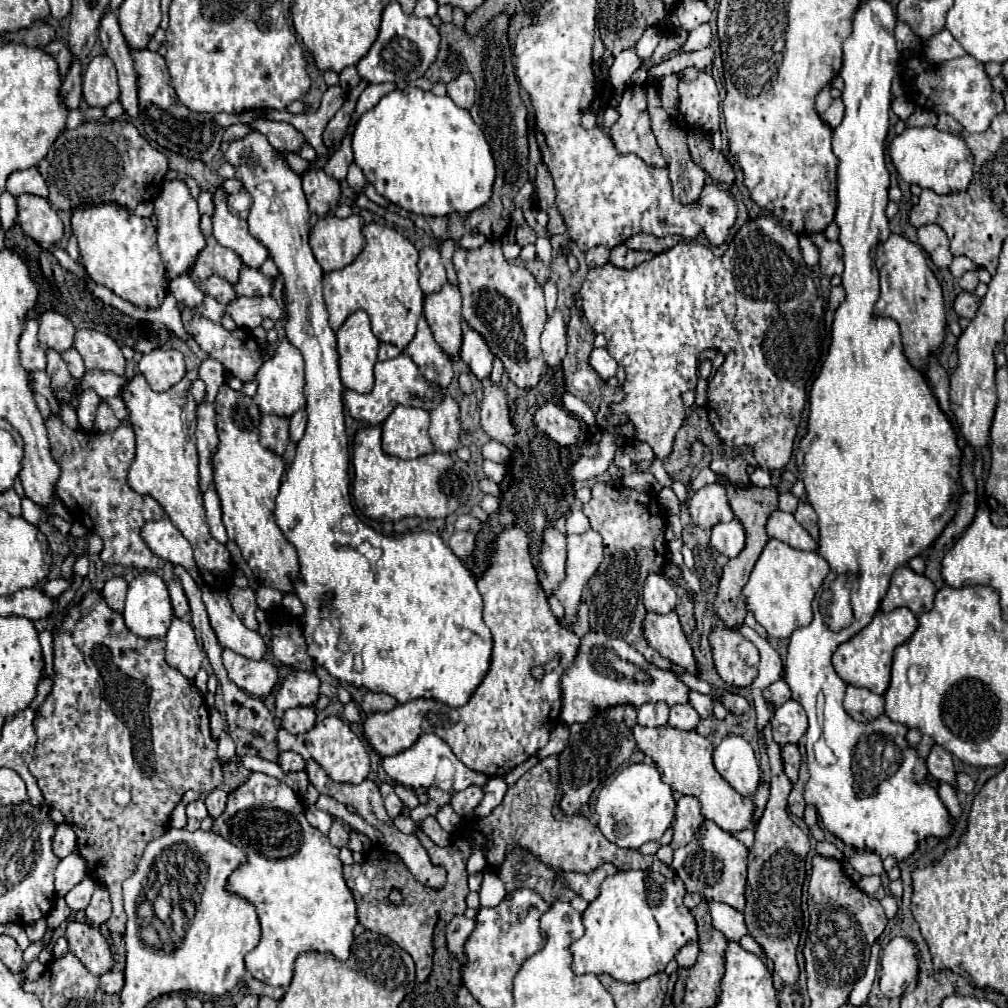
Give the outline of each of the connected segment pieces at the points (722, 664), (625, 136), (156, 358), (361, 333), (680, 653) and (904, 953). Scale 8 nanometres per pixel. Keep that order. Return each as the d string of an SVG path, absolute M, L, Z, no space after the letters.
M718 626L710 634L714 666L726 684L746 688L758 674L758 648L738 630Z
M630 84L618 104L618 120L610 128L610 138L620 154L636 154L648 166L666 166L666 160L656 144L646 110L646 88Z
M156 348L144 354L138 362L138 368L154 392L170 390L186 374L184 356L174 348Z
M358 310L346 318L336 332L340 352L342 384L356 392L370 392L374 386L374 364L378 354L378 338L370 330L370 318Z
M674 610L668 614L646 612L644 638L660 656L668 658L672 664L686 668L688 672L696 672L696 660L692 656L692 648L686 642L686 636L680 628Z
M892 938L882 950L880 990L886 998L902 996L918 976L918 948L908 938Z

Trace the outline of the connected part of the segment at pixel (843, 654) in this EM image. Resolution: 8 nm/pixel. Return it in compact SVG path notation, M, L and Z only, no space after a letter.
M894 608L892 612L876 612L872 622L864 626L856 636L842 642L832 656L834 668L838 676L850 686L862 686L876 694L884 694L890 684L890 668L892 668L892 654L894 648L906 642L914 630L918 628L918 618L908 608Z

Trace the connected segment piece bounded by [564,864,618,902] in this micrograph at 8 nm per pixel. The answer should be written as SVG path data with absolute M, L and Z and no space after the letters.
M602 864L600 868L596 868L594 872L590 874L580 874L580 872L566 872L564 874L564 880L566 884L578 894L582 896L584 900L592 902L596 896L598 896L598 886L602 884L602 880L608 876L608 874L616 874L618 868L614 864Z

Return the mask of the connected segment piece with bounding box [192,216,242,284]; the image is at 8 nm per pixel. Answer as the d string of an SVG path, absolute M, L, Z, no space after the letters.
M202 216L200 230L206 238L206 248L200 250L200 256L196 258L196 264L192 266L192 276L198 280L204 280L212 274L228 280L234 284L238 280L238 272L242 268L242 260L236 252L220 246L212 236L212 220L210 216Z

